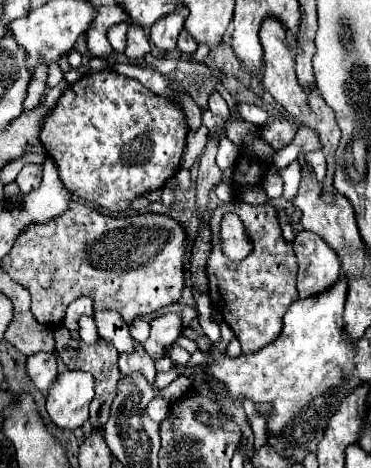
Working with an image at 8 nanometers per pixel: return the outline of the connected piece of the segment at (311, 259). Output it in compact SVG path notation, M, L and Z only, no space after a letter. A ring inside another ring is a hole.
M300 231L294 241L294 253L298 257L298 293L300 299L314 297L328 291L340 279L340 261L318 235Z

